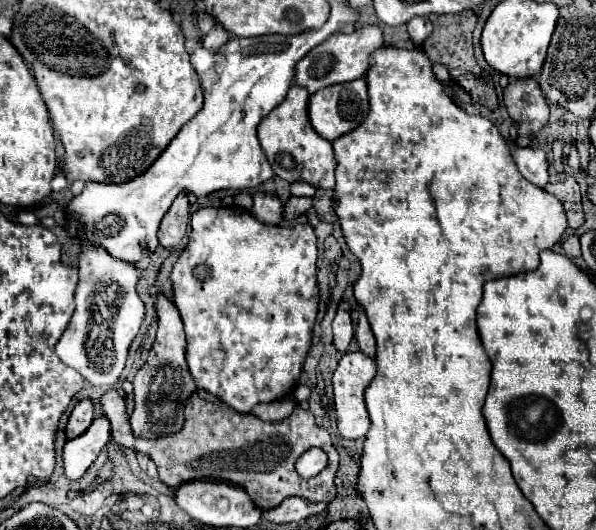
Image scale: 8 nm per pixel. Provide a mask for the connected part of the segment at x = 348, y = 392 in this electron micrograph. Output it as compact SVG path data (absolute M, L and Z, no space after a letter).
M362 351L344 353L334 371L332 383L334 383L336 423L338 423L338 431L344 439L362 439L370 429L370 419L368 419L366 405L364 405L364 389L374 379L374 375L376 375L376 361L368 355L364 355Z

